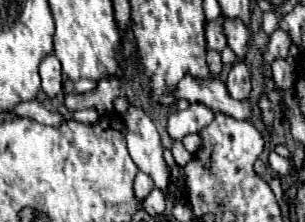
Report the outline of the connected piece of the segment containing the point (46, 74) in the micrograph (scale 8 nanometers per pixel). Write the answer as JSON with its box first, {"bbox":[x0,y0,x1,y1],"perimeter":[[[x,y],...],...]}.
{"bbox":[40,56,62,98],"perimeter":[[[46,56],[40,64],[40,78],[42,78],[42,92],[48,98],[56,98],[62,90],[62,72],[60,60],[56,56]]]}

